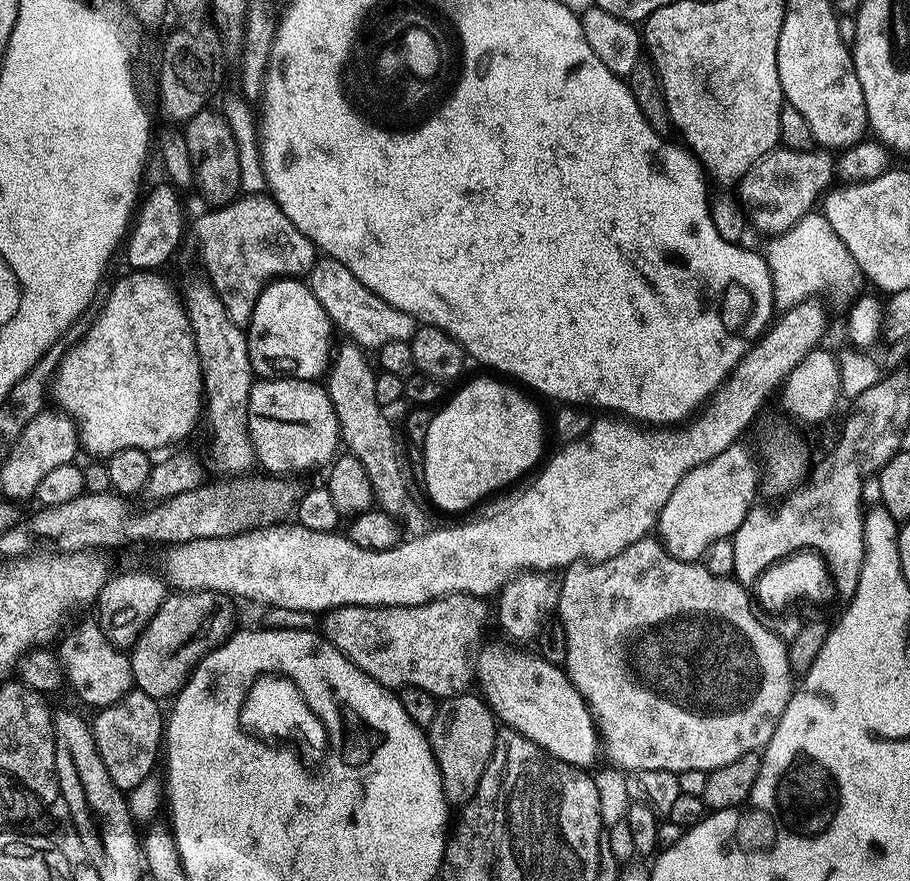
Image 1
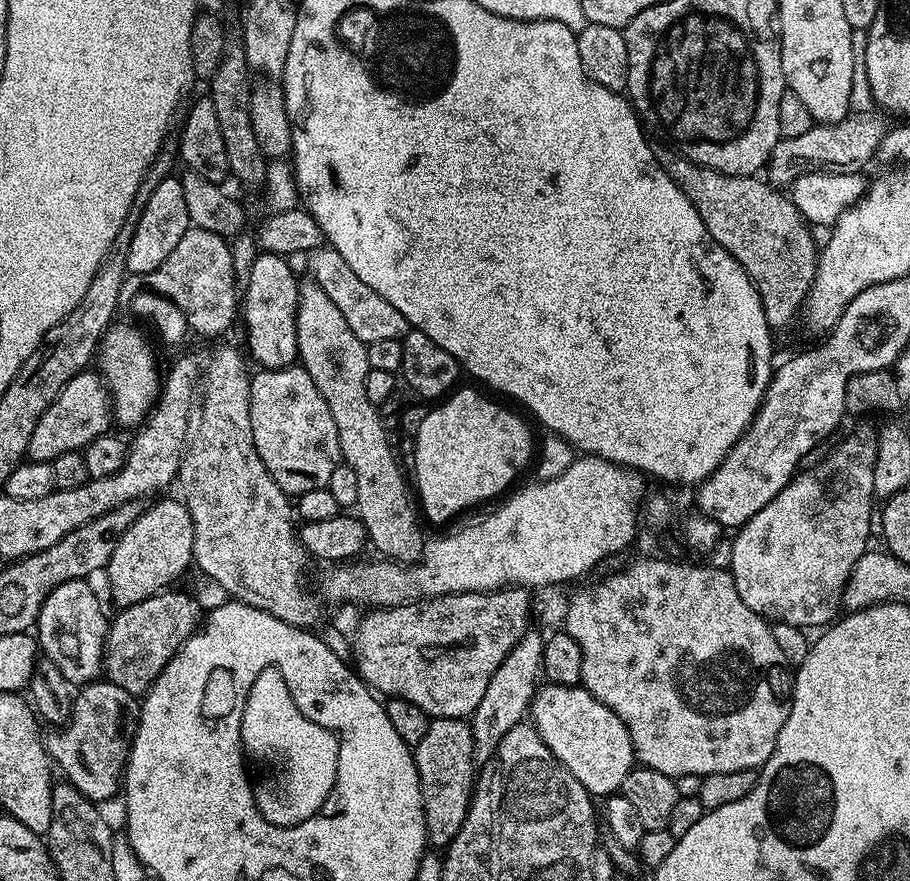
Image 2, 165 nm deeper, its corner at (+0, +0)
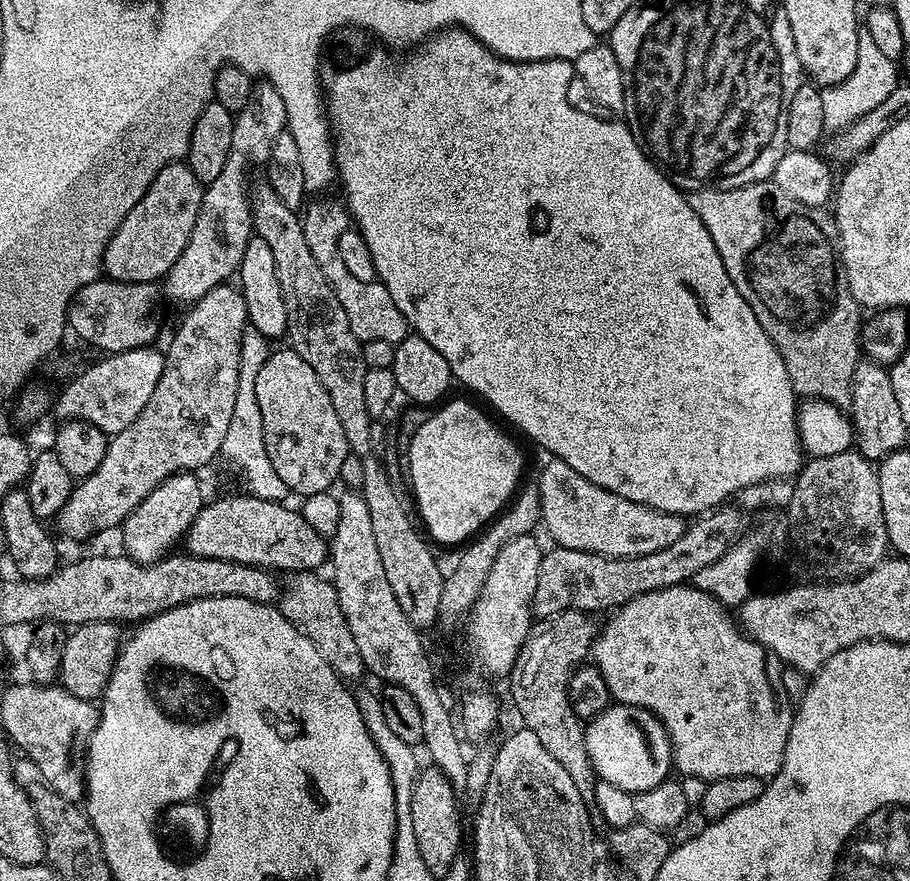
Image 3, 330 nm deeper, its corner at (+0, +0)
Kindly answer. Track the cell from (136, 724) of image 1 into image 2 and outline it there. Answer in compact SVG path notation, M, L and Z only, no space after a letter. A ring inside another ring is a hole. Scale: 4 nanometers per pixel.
M106 678L97 679L91 684L83 685L75 693L72 701L72 713L67 724L59 730L43 737L44 748L48 752L49 761L57 769L64 771L63 779L77 788L87 800L101 802L119 793L122 788L124 764L128 761L128 750L132 747L132 736L136 733L136 723L140 721L141 701L132 696L122 686L114 686Z

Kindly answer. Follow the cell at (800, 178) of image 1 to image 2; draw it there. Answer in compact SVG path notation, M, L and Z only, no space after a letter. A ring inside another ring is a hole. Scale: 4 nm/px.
M850 114L837 124L816 124L798 138L782 138L776 143L766 165L767 179L776 186L790 186L807 172L860 172L874 160L885 131L886 125L876 114Z

